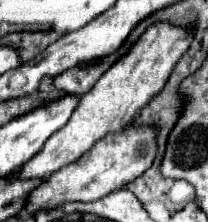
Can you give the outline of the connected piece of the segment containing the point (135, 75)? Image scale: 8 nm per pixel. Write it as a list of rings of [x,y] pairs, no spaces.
[[[158,22],[150,26],[146,34],[130,48],[130,52],[122,56],[88,94],[80,98],[68,124],[54,132],[52,138],[48,138],[44,148],[32,160],[28,160],[20,168],[20,172],[16,172],[16,178],[48,178],[56,170],[76,162],[84,152],[92,148],[92,144],[102,140],[108,132],[118,132],[120,128],[128,126],[134,112],[138,108],[144,108],[150,98],[164,88],[172,68],[188,50],[190,42],[192,34],[184,28],[176,28],[168,22]]]

